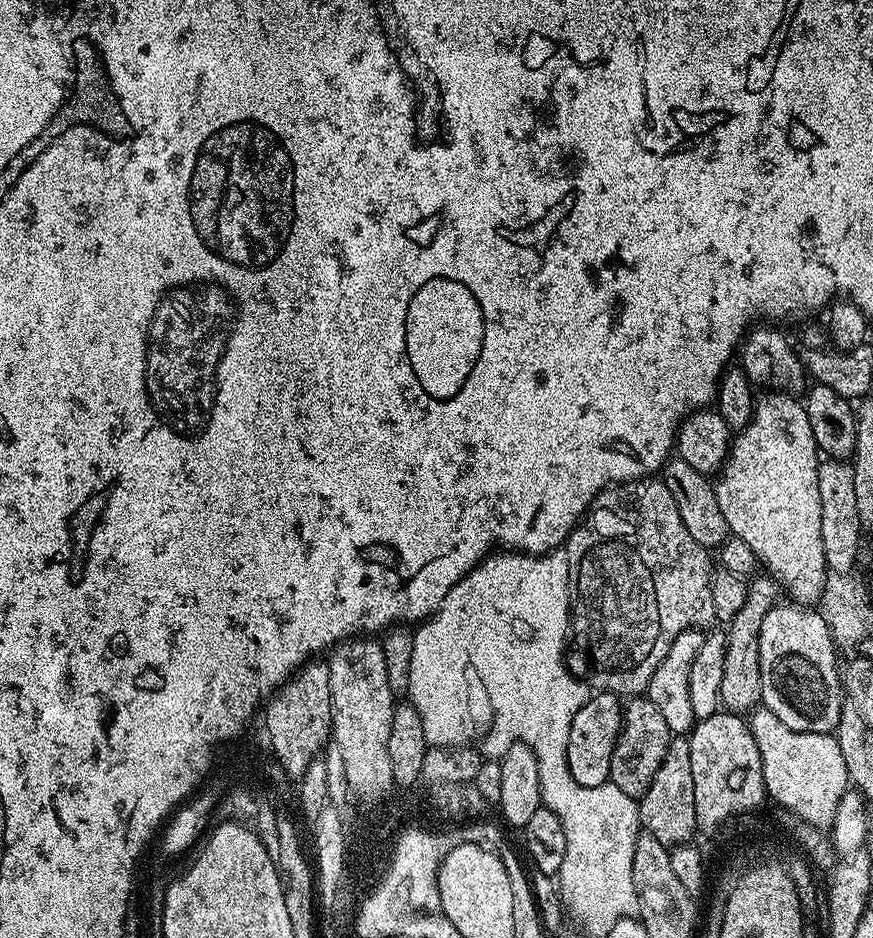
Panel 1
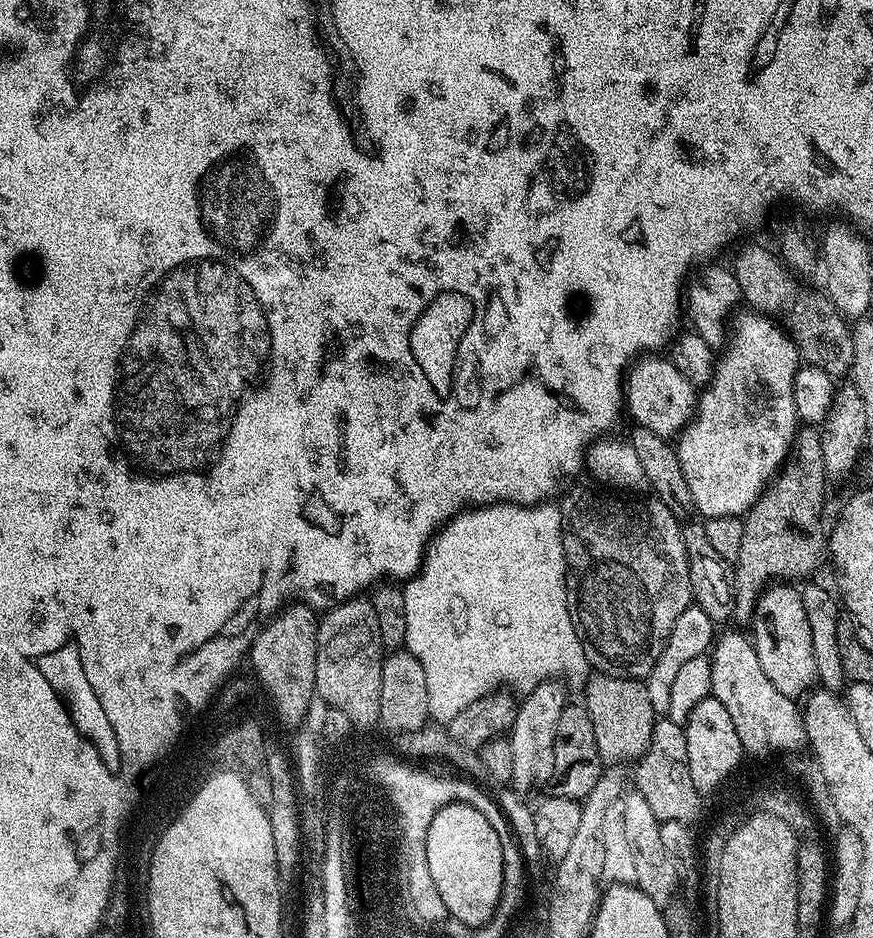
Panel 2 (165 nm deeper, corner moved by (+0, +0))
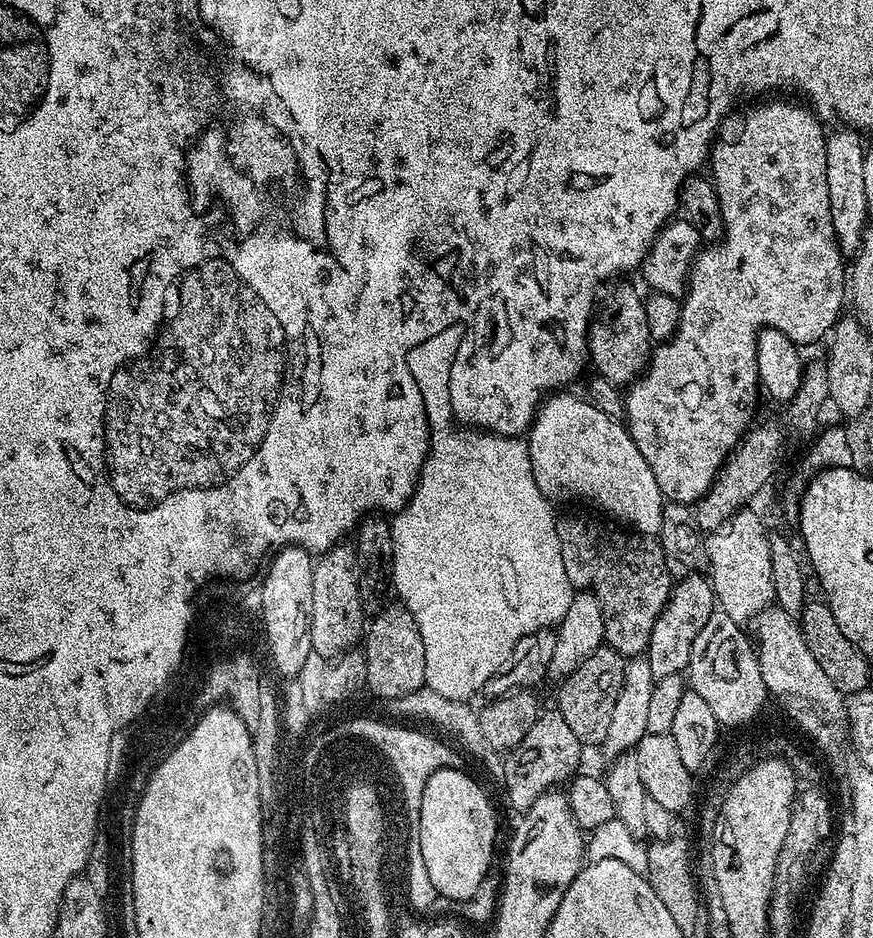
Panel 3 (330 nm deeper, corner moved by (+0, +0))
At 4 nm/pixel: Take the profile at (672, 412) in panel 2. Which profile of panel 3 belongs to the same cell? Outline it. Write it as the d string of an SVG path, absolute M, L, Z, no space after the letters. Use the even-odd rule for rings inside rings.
M632 284L618 285L613 290L608 305L601 312L599 309L598 315L588 325L588 354L591 367L592 364L596 367L594 368L595 375L601 376L606 381L617 386L631 385L632 381L640 379L640 373L648 367L648 361L653 351L654 344L650 330L646 326L646 312L642 296L636 293L636 288Z

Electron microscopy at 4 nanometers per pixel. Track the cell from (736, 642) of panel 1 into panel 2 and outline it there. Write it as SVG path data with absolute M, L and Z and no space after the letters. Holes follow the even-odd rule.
M804 426L797 431L796 443L783 468L775 480L765 488L763 495L756 500L756 505L743 517L742 547L738 558L734 561L734 579L732 593L736 595L735 619L751 621L756 615L756 603L769 587L773 578L784 582L808 582L812 576L829 559L828 536L824 524L820 521L820 511L824 508L824 463L822 462L821 433L815 427Z

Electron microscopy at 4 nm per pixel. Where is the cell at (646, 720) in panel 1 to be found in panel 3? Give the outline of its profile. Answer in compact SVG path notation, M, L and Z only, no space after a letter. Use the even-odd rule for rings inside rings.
M601 646L590 654L570 675L559 681L560 693L556 696L555 707L566 718L570 730L574 730L574 738L580 740L581 745L603 745L606 730L610 730L610 717L614 714L614 702L618 702L618 690L622 686L624 677L625 657L614 649Z

